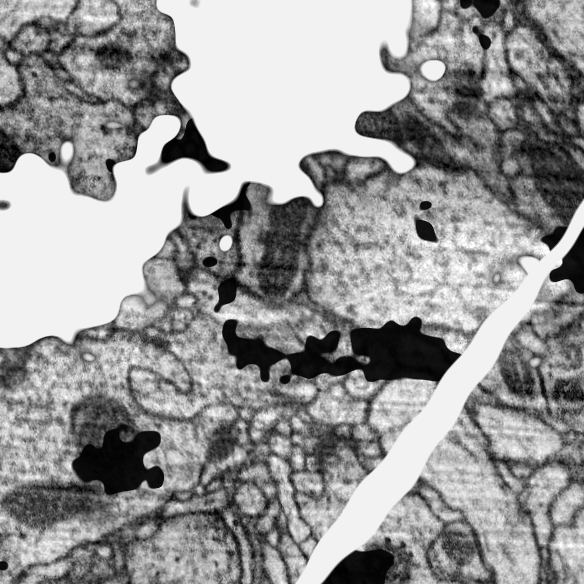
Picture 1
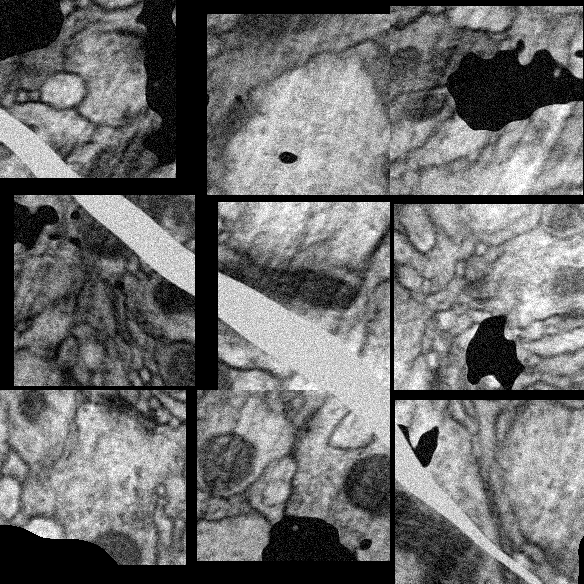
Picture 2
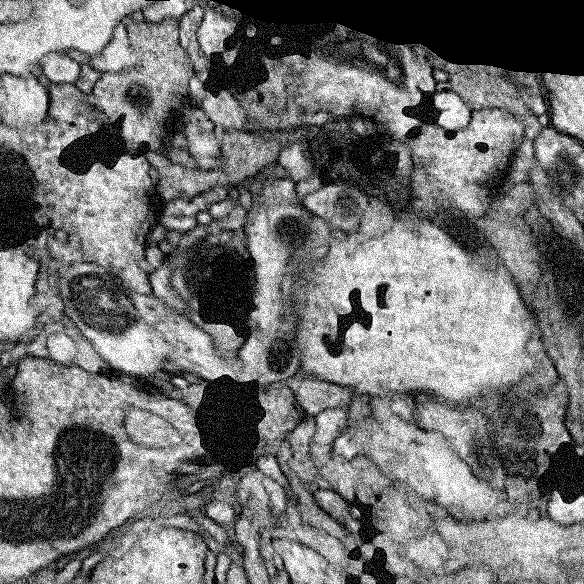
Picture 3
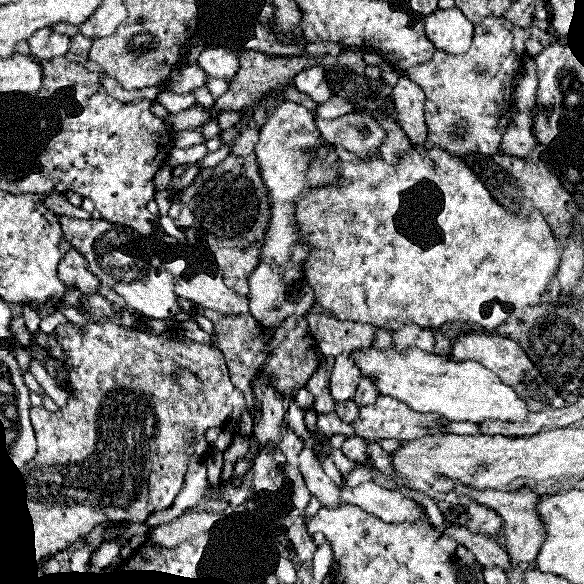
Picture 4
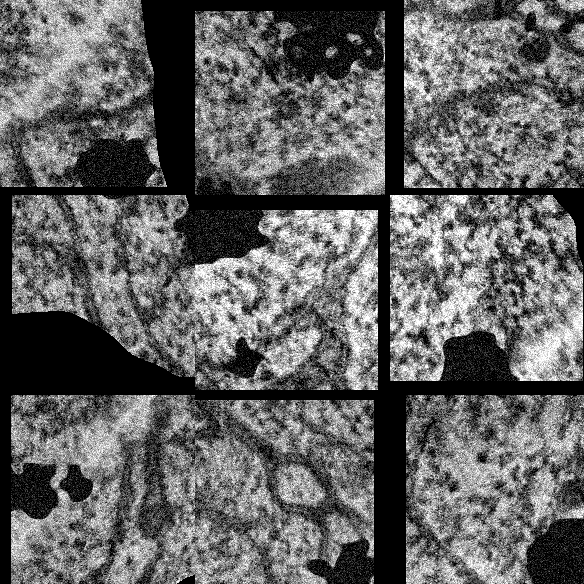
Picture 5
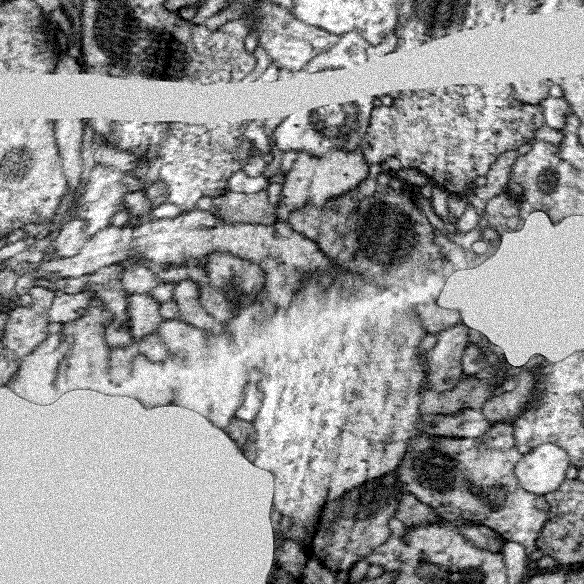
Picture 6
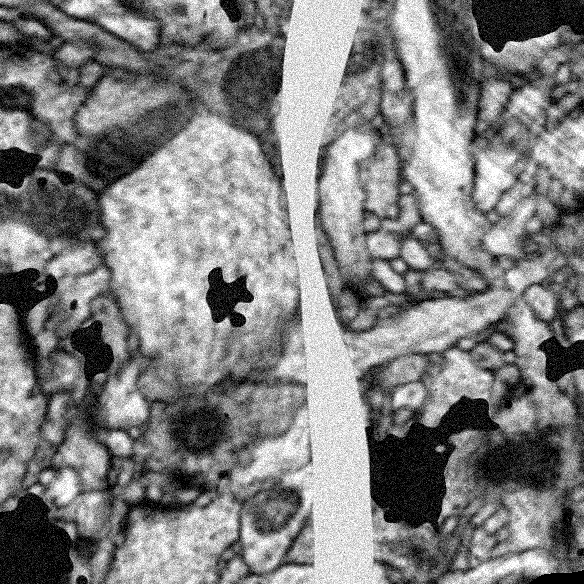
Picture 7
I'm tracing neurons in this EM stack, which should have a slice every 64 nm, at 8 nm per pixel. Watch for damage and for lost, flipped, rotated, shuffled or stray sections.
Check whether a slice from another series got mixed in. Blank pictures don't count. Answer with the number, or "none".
5

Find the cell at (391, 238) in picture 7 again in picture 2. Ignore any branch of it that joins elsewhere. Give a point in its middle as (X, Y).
(402, 249)

